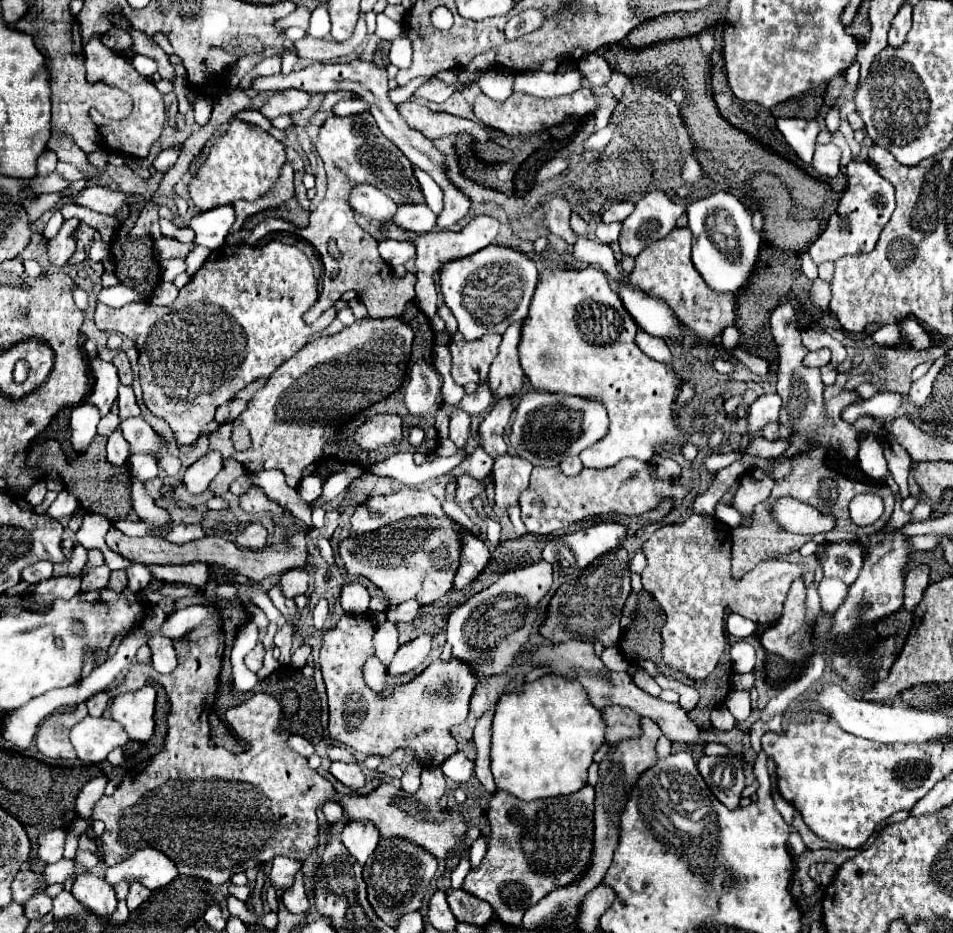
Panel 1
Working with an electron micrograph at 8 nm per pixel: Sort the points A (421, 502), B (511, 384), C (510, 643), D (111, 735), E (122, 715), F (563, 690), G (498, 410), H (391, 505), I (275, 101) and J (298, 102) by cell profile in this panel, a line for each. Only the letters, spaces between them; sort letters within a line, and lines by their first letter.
A H
B
C
D
E
F
G
I J

